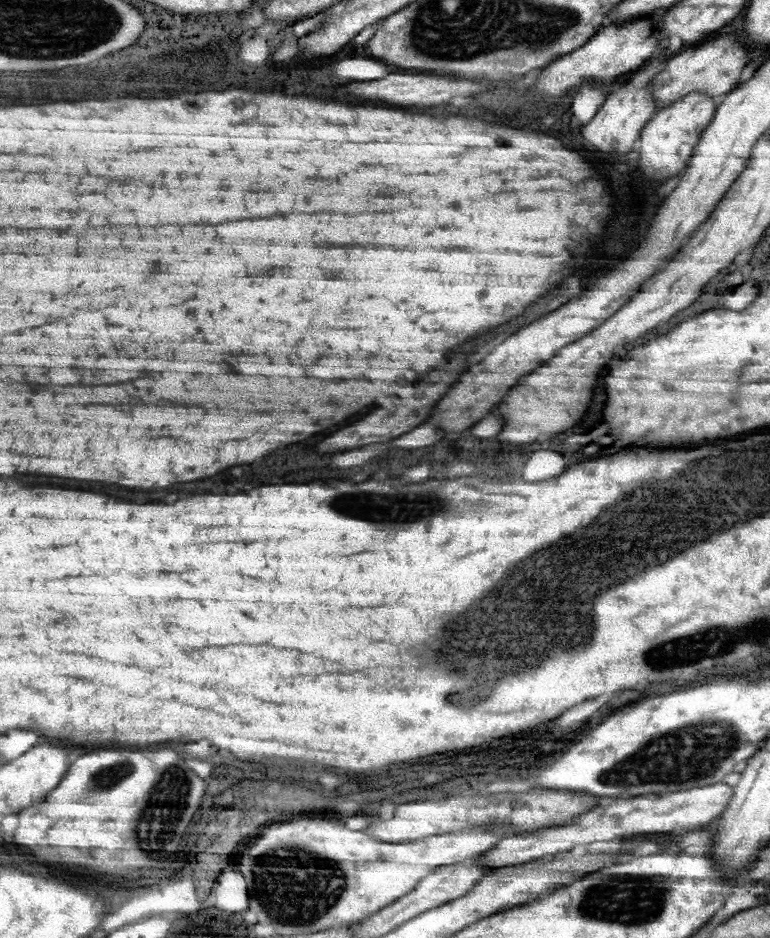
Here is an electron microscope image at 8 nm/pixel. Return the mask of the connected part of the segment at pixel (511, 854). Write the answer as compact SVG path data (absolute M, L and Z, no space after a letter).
M715 782L711 786L703 788L691 788L681 792L669 792L655 800L651 798L635 798L631 802L617 802L607 808L595 808L593 812L581 816L575 820L575 824L559 826L559 828L539 828L535 832L519 834L519 836L505 836L499 840L497 848L485 852L481 860L487 866L497 868L509 868L525 862L537 862L545 854L557 854L557 852L571 852L579 844L591 844L597 840L613 840L613 838L631 838L637 834L653 834L653 832L697 832L699 828L707 828L711 822L715 822L727 808L729 800L733 796L733 788L723 782Z

